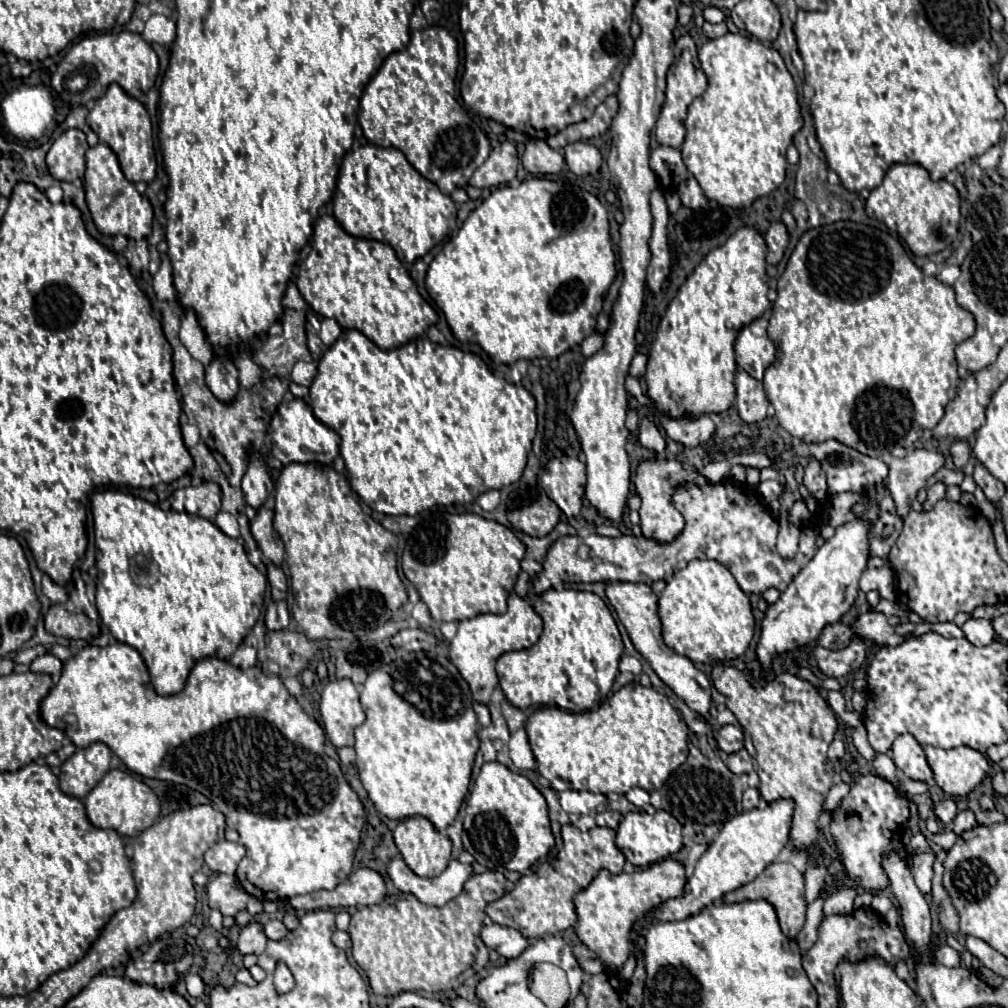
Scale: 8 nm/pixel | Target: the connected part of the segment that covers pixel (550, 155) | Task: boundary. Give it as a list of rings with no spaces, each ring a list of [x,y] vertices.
[[[530,140],[522,154],[522,166],[530,174],[558,174],[564,168],[564,156],[544,140]]]

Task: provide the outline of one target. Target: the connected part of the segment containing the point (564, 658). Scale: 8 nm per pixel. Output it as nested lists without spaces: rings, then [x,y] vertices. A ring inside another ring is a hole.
[[[546,590],[534,600],[534,610],[544,622],[540,640],[526,650],[506,652],[498,658],[500,688],[516,708],[558,706],[570,712],[590,710],[608,696],[624,652],[618,626],[604,604],[592,592]]]

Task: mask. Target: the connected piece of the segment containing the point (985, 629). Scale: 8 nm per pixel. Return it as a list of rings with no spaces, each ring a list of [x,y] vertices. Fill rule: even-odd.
[[[966,620],[962,626],[962,632],[966,636],[968,642],[972,642],[974,646],[986,646],[994,640],[994,628],[990,624],[990,620]]]

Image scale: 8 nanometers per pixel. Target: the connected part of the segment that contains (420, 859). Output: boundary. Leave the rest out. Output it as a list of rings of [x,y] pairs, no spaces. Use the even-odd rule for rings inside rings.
[[[422,816],[402,820],[394,830],[394,842],[396,842],[404,862],[410,866],[410,870],[414,874],[418,874],[418,876],[424,876],[424,878],[438,876],[442,870],[446,870],[446,866],[448,866],[448,862],[452,858],[452,842],[450,842],[450,838],[440,834],[432,826],[432,822],[428,818],[422,818]]]

